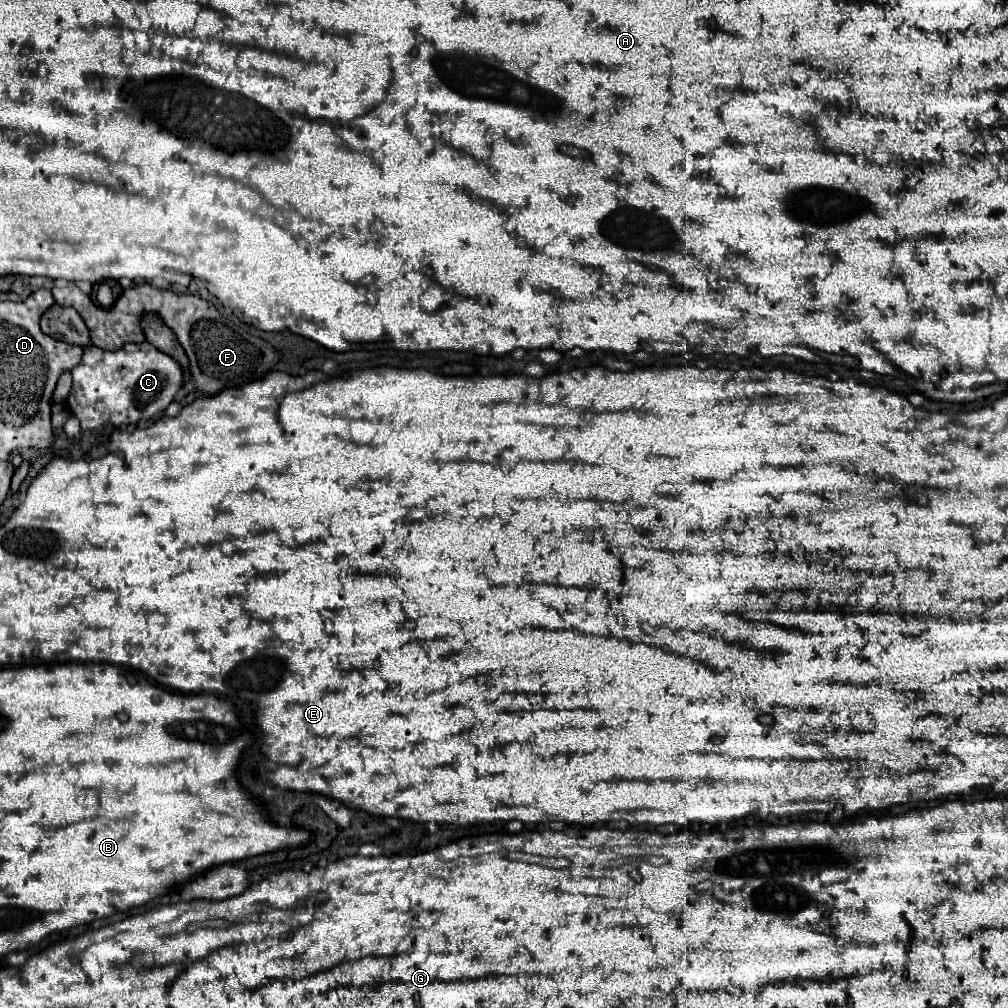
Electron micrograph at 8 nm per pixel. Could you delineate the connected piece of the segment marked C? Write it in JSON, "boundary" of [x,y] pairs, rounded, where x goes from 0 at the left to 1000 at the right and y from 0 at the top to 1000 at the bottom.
{"boundary":[[[148,339],[124,341],[114,349],[86,343],[80,361],[74,363],[70,371],[72,385],[66,403],[84,429],[102,429],[104,421],[120,425],[126,421],[138,421],[140,417],[152,417],[172,399],[172,393],[182,381],[178,361],[170,353],[154,347]]]}

